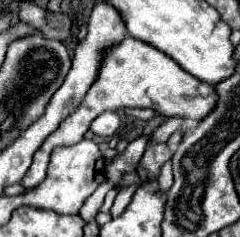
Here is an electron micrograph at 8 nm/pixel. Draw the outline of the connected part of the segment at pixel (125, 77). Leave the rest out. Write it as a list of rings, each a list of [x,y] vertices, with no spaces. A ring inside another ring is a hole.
[[[127,37],[121,41],[121,45],[107,51],[103,65],[99,69],[99,77],[85,95],[79,109],[67,117],[59,129],[47,137],[47,141],[39,147],[37,155],[33,157],[33,163],[25,177],[21,179],[21,185],[25,191],[33,189],[43,181],[43,175],[47,173],[49,153],[63,145],[63,143],[79,143],[83,135],[89,131],[89,125],[95,117],[99,117],[103,111],[117,111],[125,107],[149,107],[165,117],[183,117],[183,119],[205,119],[217,105],[217,91],[213,85],[207,85],[195,77],[191,77],[187,71],[183,71],[171,57],[161,53],[159,49]]]

